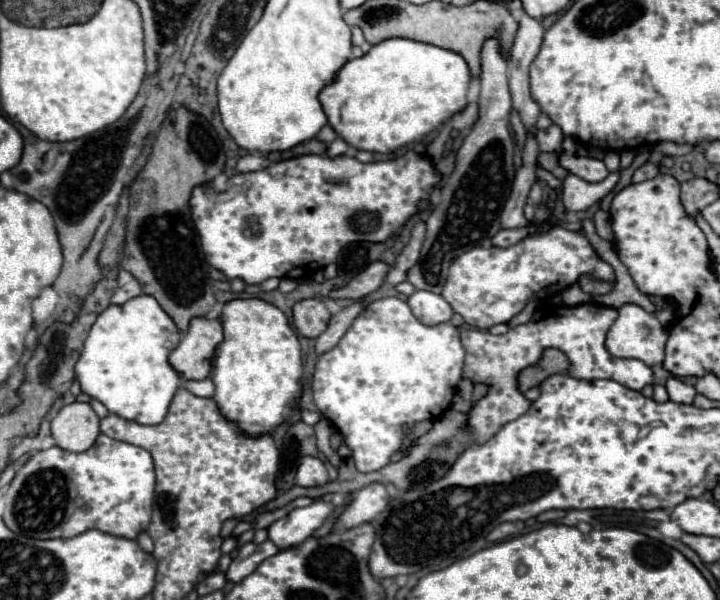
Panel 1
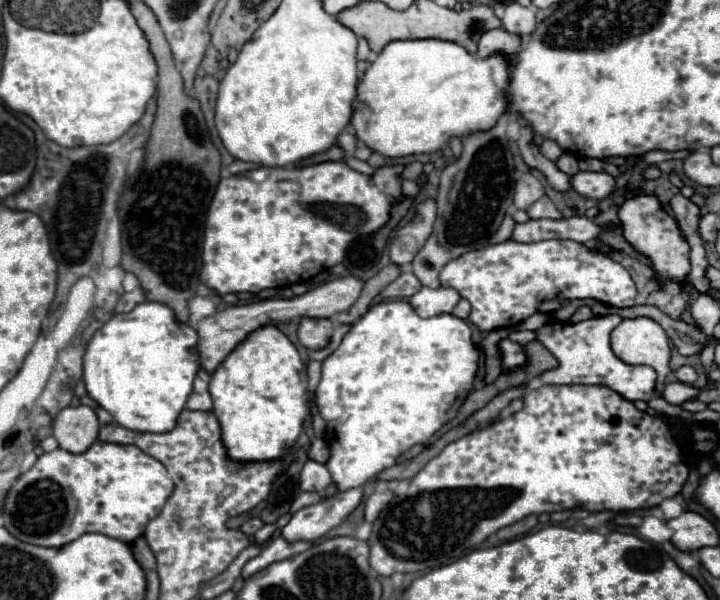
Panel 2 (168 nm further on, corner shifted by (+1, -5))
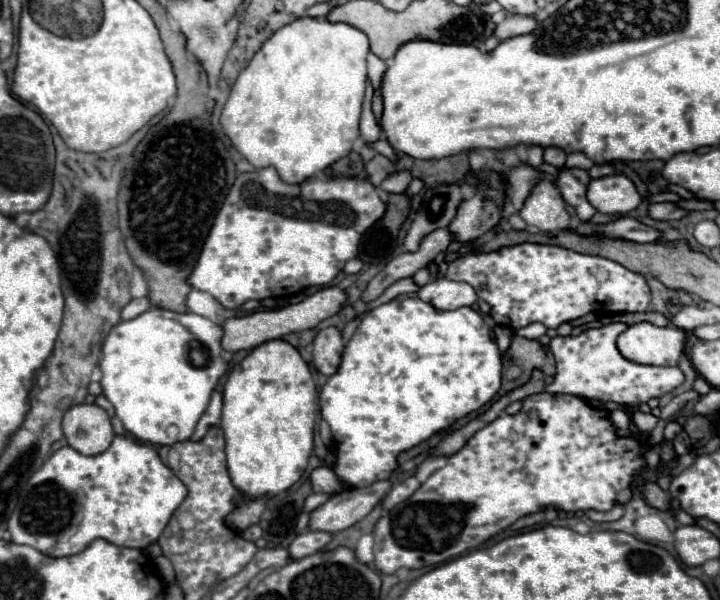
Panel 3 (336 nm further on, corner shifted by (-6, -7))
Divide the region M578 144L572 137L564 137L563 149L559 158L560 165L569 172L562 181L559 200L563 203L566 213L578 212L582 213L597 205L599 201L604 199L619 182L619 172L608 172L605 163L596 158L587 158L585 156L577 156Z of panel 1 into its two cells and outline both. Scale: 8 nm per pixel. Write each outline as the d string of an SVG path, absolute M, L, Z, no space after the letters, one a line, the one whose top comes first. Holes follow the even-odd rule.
M564 137L563 149L559 158L560 165L567 172L575 174L586 182L602 182L610 174L605 163L596 158L577 156L578 144L572 137Z
M619 172L608 174L602 182L586 182L582 178L578 178L575 174L568 173L561 185L559 200L563 203L566 213L578 212L582 213L597 205L599 201L604 199L619 182Z

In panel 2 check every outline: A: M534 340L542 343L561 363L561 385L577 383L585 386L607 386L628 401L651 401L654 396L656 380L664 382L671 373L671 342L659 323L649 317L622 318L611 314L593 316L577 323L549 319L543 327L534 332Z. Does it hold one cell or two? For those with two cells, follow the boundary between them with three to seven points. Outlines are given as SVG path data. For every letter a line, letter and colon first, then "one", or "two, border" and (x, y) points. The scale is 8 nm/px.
A: two, border (622, 318), (610, 331), (610, 349), (618, 358), (629, 364), (650, 366), (658, 379)

